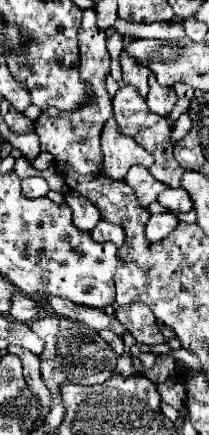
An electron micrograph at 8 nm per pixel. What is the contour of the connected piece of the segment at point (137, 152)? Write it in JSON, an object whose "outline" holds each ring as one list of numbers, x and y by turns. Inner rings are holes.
{"outline":[[109,119,101,133,101,145,103,145,103,171,111,179,123,179,129,167,153,165,153,155,149,155,141,145,133,141,133,137,121,135,117,131,115,119]]}

